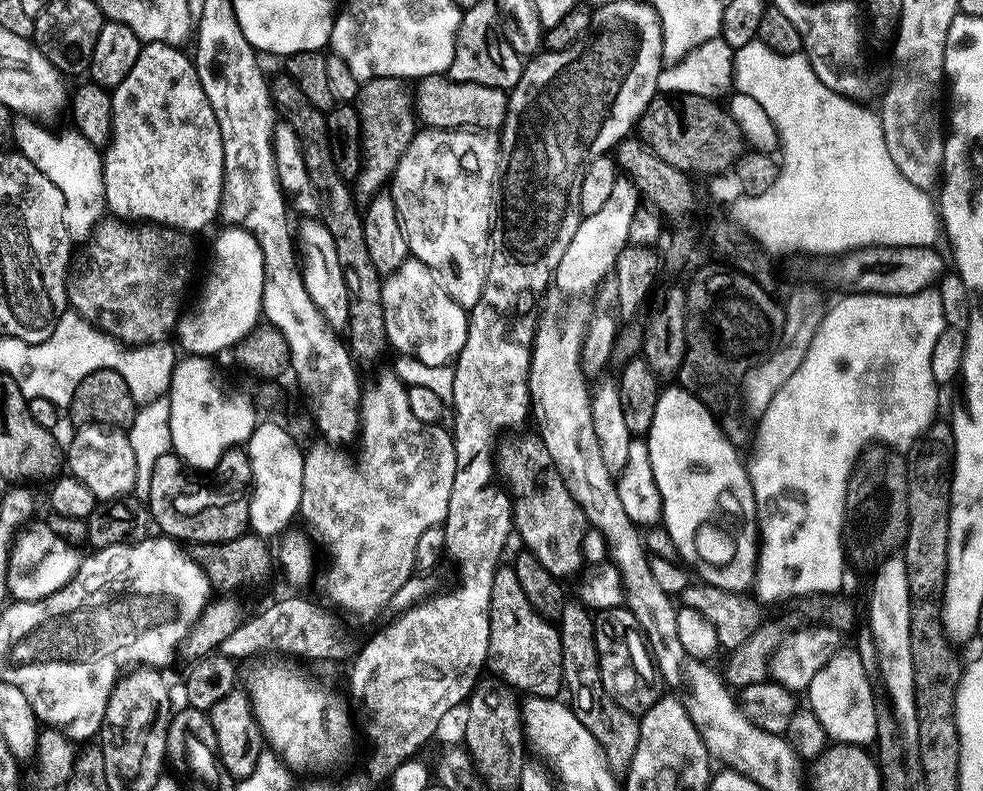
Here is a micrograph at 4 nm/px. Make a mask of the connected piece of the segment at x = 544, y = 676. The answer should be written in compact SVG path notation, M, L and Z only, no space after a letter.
M497 567L494 574L494 582L490 590L490 602L488 603L488 617L490 618L490 642L488 643L487 671L493 677L499 678L509 688L520 694L528 696L547 696L549 698L559 697L561 690L565 687L563 672L563 646L560 644L560 633L557 625L551 620L544 619L530 606L526 599L522 585L518 582L518 574L515 567Z

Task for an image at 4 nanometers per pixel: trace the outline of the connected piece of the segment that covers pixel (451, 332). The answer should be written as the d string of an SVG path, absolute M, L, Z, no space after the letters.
M404 260L400 266L383 277L381 306L385 312L387 343L392 348L396 347L401 357L412 357L434 370L440 370L443 364L448 366L456 360L467 340L469 313L462 306L458 306L458 302L454 302L450 294L446 294L439 276L421 260Z

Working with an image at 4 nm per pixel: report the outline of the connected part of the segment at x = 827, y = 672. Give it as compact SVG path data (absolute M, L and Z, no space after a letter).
M841 650L814 674L814 682L806 690L810 709L833 741L841 744L868 746L876 740L877 697L872 697L873 681L862 668L856 650Z

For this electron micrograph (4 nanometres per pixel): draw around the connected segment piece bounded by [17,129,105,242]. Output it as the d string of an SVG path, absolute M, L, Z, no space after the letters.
M44 129L36 132L36 144L22 144L17 151L28 161L34 162L42 174L61 190L66 202L63 218L66 230L74 242L84 241L92 234L96 223L104 212L104 172L103 157L99 149L93 147L79 133L72 132L66 137L52 132L44 136Z

